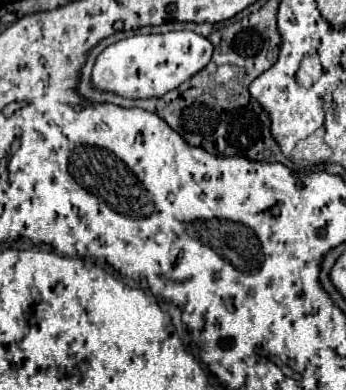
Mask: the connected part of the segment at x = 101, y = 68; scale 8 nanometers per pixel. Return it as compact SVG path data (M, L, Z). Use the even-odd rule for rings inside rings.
M175 31L165 35L133 35L125 41L107 45L91 71L91 85L97 91L113 91L127 99L157 99L201 71L213 53L209 39L193 31Z

